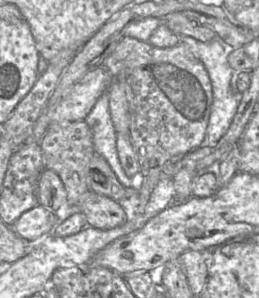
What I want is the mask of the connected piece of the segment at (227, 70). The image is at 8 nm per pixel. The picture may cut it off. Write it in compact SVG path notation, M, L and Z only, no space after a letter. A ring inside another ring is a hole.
M189 36L177 37L178 42L186 44L194 56L203 63L209 75L212 84L213 102L202 146L214 146L229 129L237 112L239 99L242 94L237 91L235 72L228 64L228 56L233 52L233 49L217 38L209 42L201 42Z

